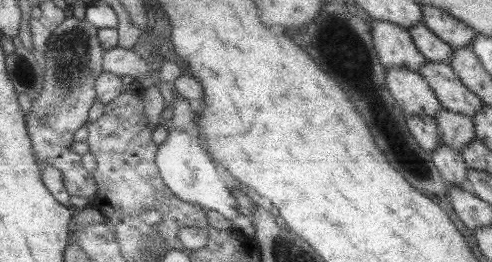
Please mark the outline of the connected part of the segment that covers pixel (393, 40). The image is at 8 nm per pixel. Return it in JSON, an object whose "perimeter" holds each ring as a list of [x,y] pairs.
{"perimeter":[[[370,21],[373,47],[381,65],[385,67],[403,67],[417,71],[426,58],[421,55],[412,42],[408,31],[390,21]]]}

